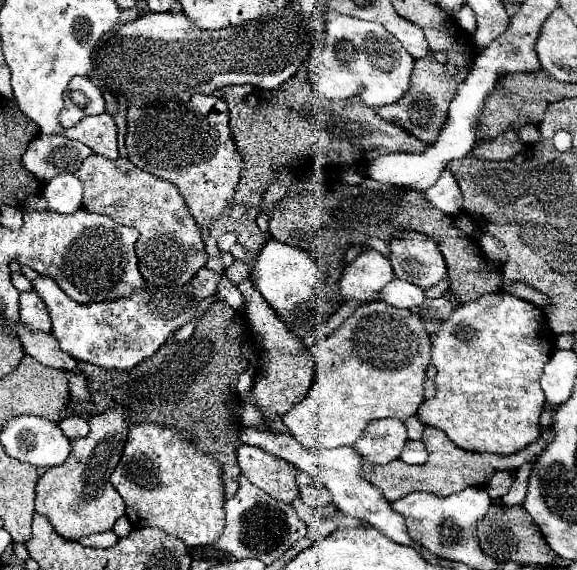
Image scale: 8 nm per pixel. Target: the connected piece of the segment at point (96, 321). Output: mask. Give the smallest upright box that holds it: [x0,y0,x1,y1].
[21,266,198,369]

